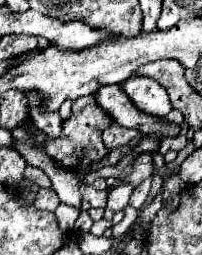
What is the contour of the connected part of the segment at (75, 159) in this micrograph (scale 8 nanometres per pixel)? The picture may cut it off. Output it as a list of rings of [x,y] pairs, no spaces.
[[[90,95],[86,99],[76,99],[70,119],[64,121],[62,135],[58,139],[46,139],[46,153],[54,161],[58,161],[74,171],[86,171],[92,163],[96,163],[98,159],[102,159],[108,153],[108,149],[102,145],[100,135],[102,135],[102,129],[106,129],[106,125],[110,125],[110,123],[112,123],[112,119],[102,113],[102,109],[94,101],[94,95]]]

